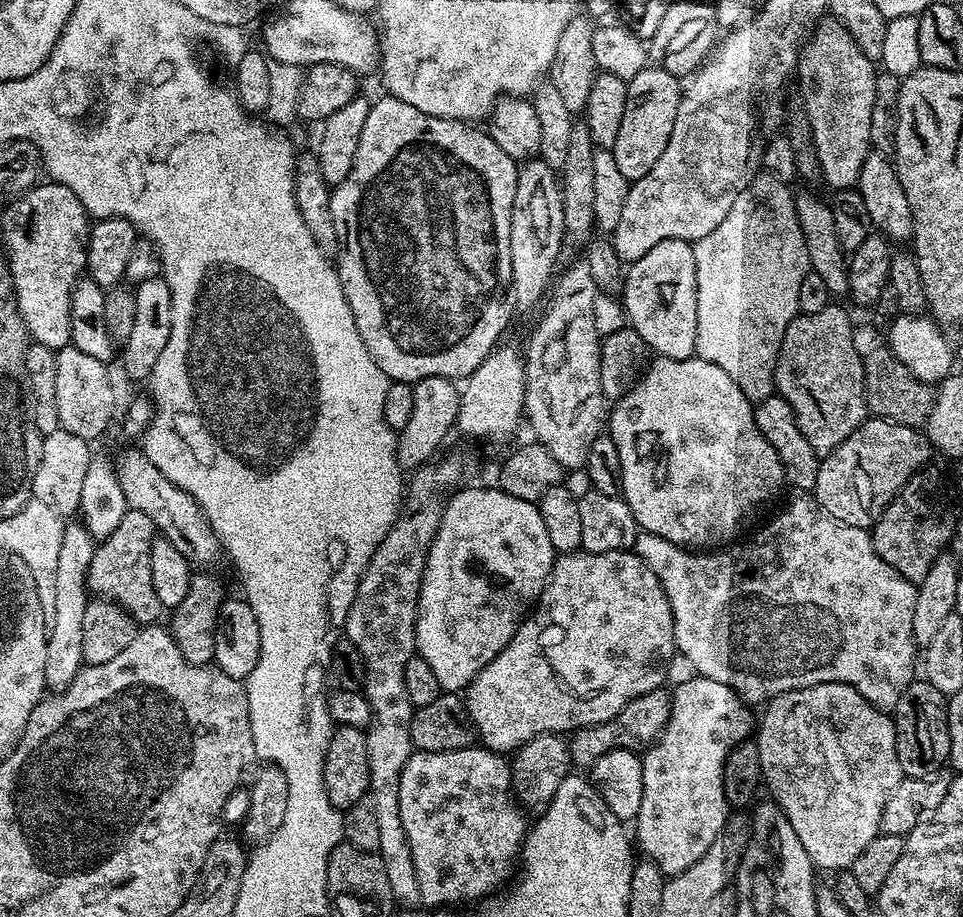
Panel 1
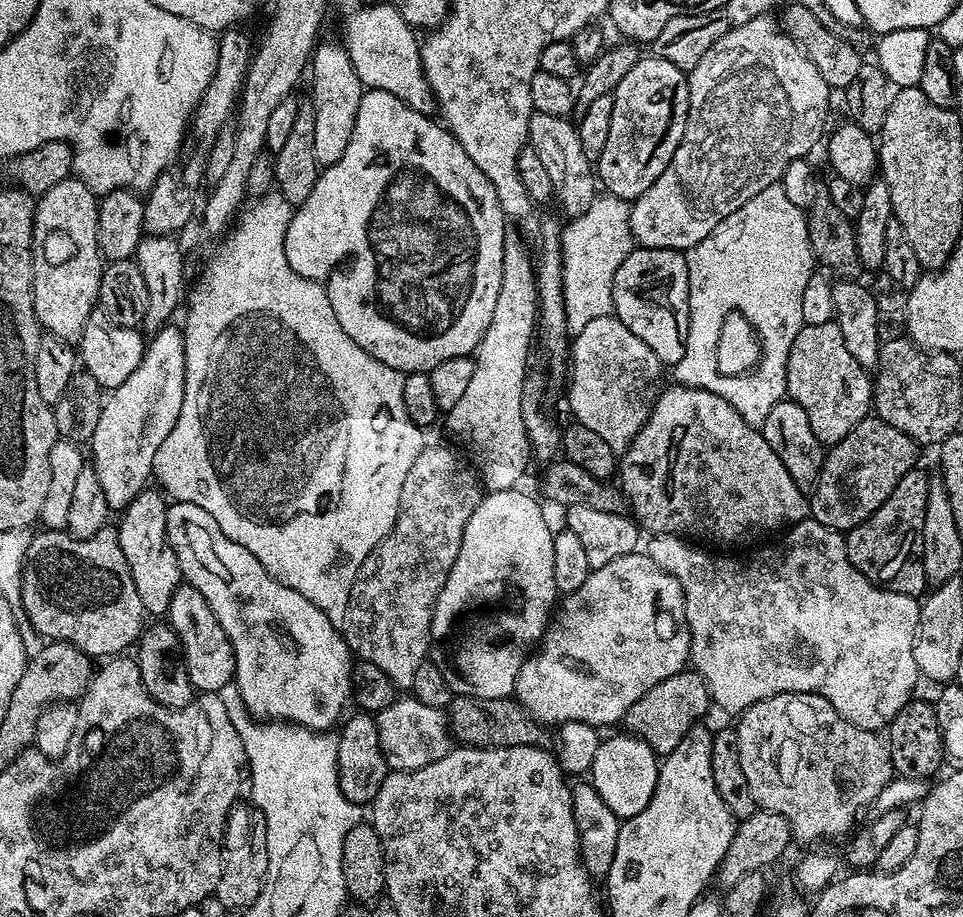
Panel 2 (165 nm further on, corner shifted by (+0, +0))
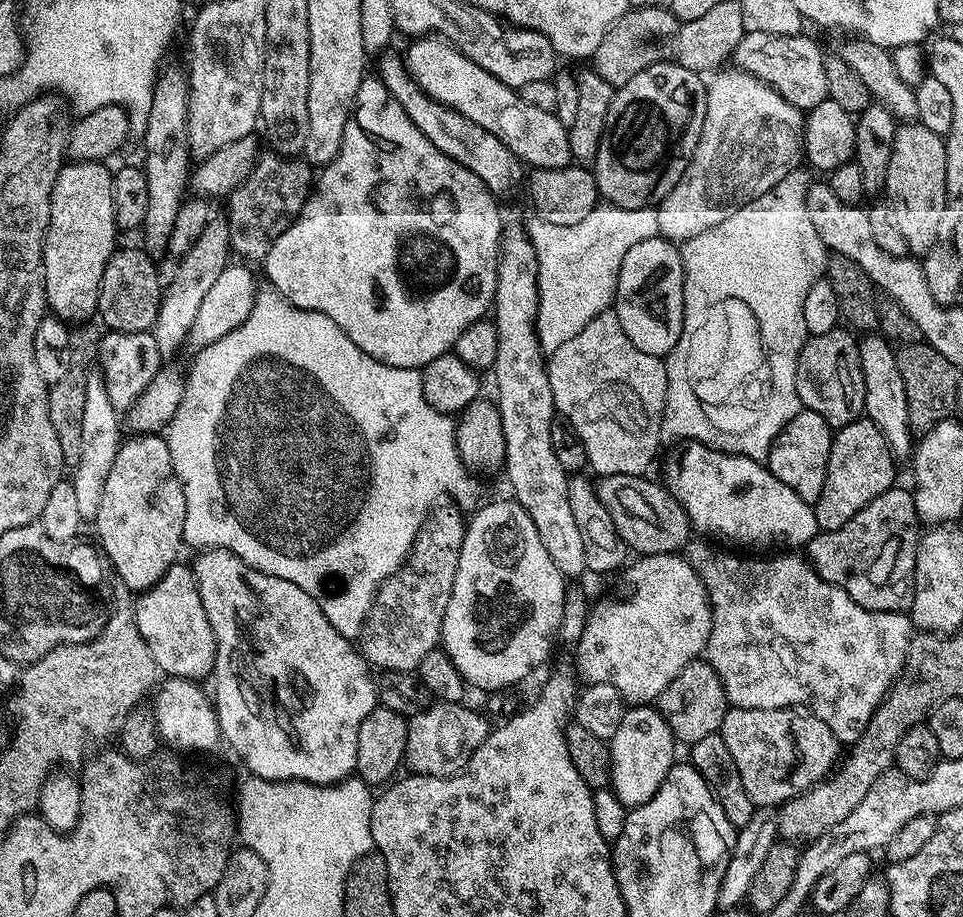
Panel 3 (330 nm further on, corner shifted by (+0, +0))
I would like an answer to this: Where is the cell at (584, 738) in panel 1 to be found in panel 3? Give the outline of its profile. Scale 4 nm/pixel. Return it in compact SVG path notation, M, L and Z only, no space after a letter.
M697 658L685 666L682 674L678 674L678 678L674 678L666 690L662 690L658 707L677 741L681 745L690 746L698 742L698 738L706 738L706 734L719 732L730 705L722 682L711 664L707 659Z

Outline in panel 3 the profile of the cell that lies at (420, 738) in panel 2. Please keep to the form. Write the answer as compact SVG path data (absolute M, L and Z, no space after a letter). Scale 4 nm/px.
M432 702L424 712L408 720L404 764L409 773L417 776L454 776L463 772L474 750L486 742L490 731L487 724L472 708L463 703Z

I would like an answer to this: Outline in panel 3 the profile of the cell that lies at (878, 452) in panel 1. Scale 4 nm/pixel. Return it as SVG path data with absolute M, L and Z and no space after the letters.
M861 418L839 429L833 435L830 446L826 482L814 506L820 531L838 530L838 526L850 522L850 518L854 518L854 514L858 514L862 506L874 502L878 494L893 487L897 483L896 467L898 467L897 461L886 438L882 438L882 430L878 430L878 426L874 426L872 420Z

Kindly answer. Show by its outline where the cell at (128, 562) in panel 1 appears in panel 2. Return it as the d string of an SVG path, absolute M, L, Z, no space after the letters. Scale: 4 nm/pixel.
M112 526L98 530L98 534L85 540L78 540L64 530L40 530L37 536L33 535L20 575L18 604L24 607L33 630L45 636L45 641L64 640L93 658L115 658L127 653L139 641L146 627L142 598L138 598L134 578L130 578L130 566L126 566L126 554L122 554L116 528Z

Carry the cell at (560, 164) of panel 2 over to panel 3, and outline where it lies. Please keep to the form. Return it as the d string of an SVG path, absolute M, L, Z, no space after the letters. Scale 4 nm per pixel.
M429 34L411 41L408 53L403 53L403 64L409 74L428 96L439 104L458 110L475 125L496 134L521 163L546 169L567 168L571 165L567 125L554 112L528 104L519 91L506 86L489 71L482 69L452 47L447 40Z

